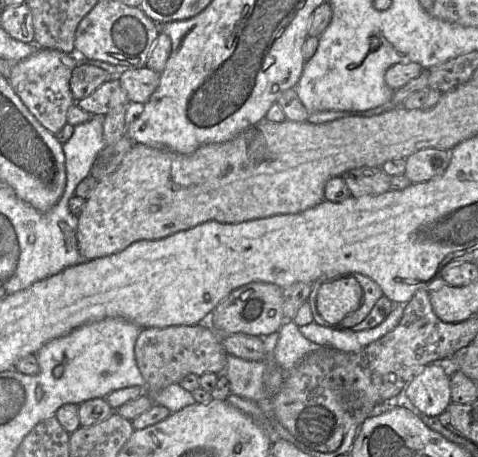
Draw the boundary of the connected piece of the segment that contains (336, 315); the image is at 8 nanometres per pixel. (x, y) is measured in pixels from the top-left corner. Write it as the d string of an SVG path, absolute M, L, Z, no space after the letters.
M352 275L337 277L319 288L316 307L329 326L340 326L340 322L356 311L362 302L363 290Z

